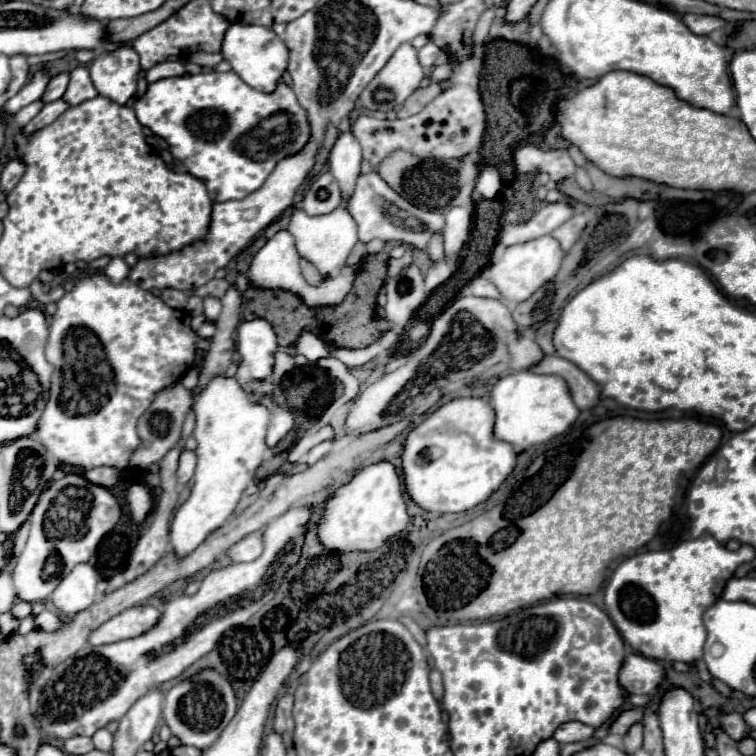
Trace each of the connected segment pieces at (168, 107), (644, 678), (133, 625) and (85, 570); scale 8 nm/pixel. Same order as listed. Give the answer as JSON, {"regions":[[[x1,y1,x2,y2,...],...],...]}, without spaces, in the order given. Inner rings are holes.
{"regions":[[[212,71,198,75,186,73,180,77,160,79,148,85,146,95,134,103,134,111,142,125,150,127,156,135,166,139,174,159,182,161,194,177,206,183,212,201,242,199,252,191,260,189,278,165,278,161,300,153,312,137,306,109,298,103,294,89,288,87,284,79,278,81,272,93,264,93,246,85,234,71]],[[628,653,618,671,620,687,634,695,652,693,662,679,664,679,664,669,654,659,642,657,640,653]],[[152,605,130,607,130,609,114,615,100,627,92,629,88,635,88,643,106,645,106,643,116,643,122,639,138,637,138,633,144,633,146,629,150,629,150,625,154,625,154,621,158,621,158,613,160,613,160,609,156,609]],[[90,563,76,565,54,589,50,601,62,613,74,615,94,603,98,575]]]}

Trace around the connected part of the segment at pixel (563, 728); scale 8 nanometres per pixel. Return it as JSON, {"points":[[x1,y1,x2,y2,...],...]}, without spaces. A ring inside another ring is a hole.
{"points":[[568,721,562,723,556,731,554,731,554,739,558,743,572,743,572,741,580,741,580,739,588,739,592,735,592,727,584,725,580,721]]}

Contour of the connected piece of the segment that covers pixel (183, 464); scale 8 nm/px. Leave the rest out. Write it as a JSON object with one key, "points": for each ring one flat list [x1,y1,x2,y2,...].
{"points":[[186,449,180,455,180,467,178,467,178,473,176,473,178,475,178,483,186,485,194,477,194,469,196,469,196,453]]}

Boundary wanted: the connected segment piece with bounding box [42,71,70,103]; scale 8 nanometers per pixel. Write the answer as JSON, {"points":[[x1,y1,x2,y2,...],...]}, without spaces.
{"points":[[66,71,66,73,56,75,56,77,50,81,50,85,48,85,46,93,42,95,42,101,44,101,44,103,50,103,50,101,60,99,60,97,66,93,68,83,70,83,70,73,68,73,68,71]]}

